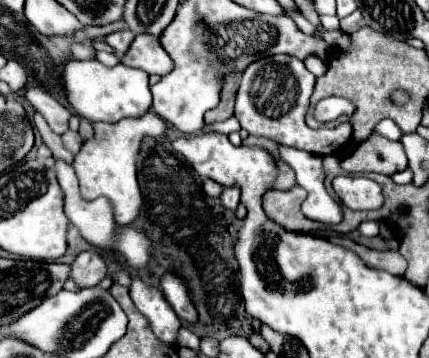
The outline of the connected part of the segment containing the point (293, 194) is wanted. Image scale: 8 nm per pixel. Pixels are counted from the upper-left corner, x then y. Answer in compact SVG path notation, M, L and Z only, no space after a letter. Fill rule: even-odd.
M295 184L289 190L267 190L263 194L265 216L287 230L325 228L325 224L303 216L301 202L305 200L305 196L307 196L307 192L299 184Z

